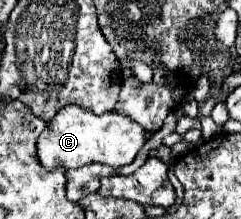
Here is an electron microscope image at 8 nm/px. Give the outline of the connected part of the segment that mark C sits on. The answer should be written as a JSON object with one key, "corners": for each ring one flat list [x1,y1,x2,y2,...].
{"corners":[[65,106,49,122,49,128,45,128,43,134,39,136,37,156,47,170,53,170,55,166,79,168,91,162,101,162,119,168,131,164,139,154,139,150,145,146,145,142,147,142,147,130,143,130,143,126,139,126,137,122,131,122,127,114,111,110,107,114,97,116,81,106]]}

